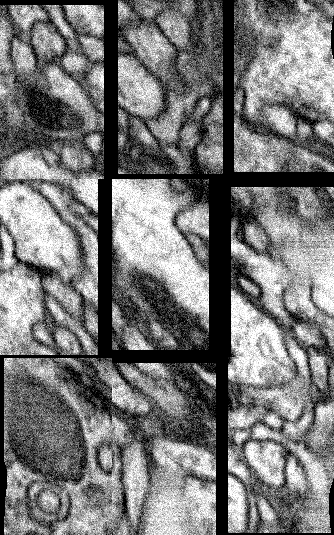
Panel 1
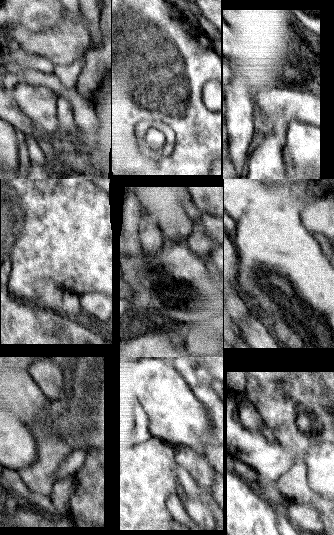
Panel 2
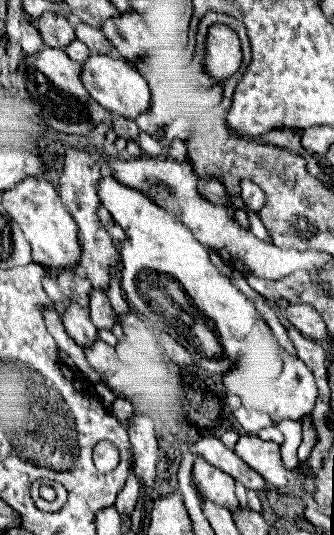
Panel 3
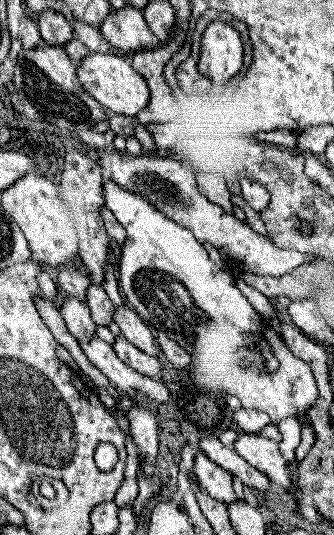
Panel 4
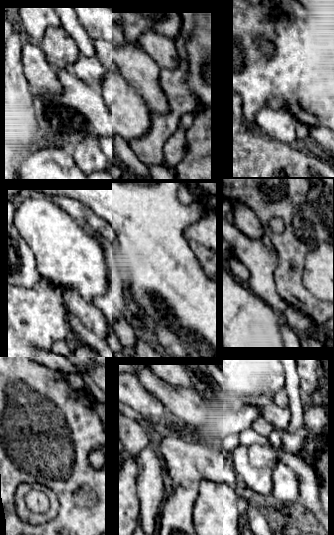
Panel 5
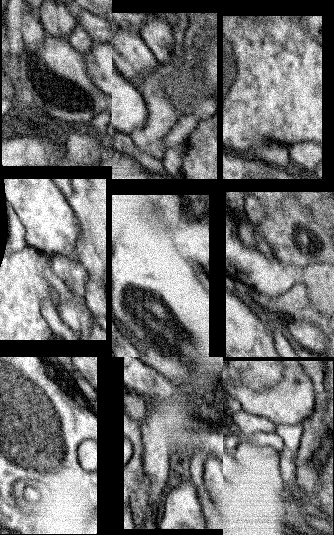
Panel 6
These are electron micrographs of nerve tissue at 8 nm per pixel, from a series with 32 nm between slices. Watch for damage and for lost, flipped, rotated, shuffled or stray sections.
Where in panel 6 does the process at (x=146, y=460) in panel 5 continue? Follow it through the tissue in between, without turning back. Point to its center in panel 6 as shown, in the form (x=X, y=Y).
(x=156, y=442)

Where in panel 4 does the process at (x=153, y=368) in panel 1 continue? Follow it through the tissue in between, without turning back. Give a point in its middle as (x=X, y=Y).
(x=133, y=328)

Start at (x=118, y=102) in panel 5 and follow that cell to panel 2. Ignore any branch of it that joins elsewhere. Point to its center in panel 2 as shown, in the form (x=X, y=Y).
(x=1, y=435)

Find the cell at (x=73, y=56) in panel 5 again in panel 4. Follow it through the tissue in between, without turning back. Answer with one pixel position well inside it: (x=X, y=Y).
(x=56, y=31)

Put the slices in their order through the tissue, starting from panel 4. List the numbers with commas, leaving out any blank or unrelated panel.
4, 3, 6, 2, 1, 5

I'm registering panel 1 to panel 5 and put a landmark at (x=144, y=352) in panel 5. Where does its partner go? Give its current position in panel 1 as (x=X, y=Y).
(x=137, y=340)

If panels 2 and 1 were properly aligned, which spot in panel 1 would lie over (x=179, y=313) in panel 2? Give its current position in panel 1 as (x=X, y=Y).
(x=52, y=130)

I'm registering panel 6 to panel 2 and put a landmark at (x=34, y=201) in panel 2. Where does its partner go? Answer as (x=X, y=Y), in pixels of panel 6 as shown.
(x=243, y=51)

